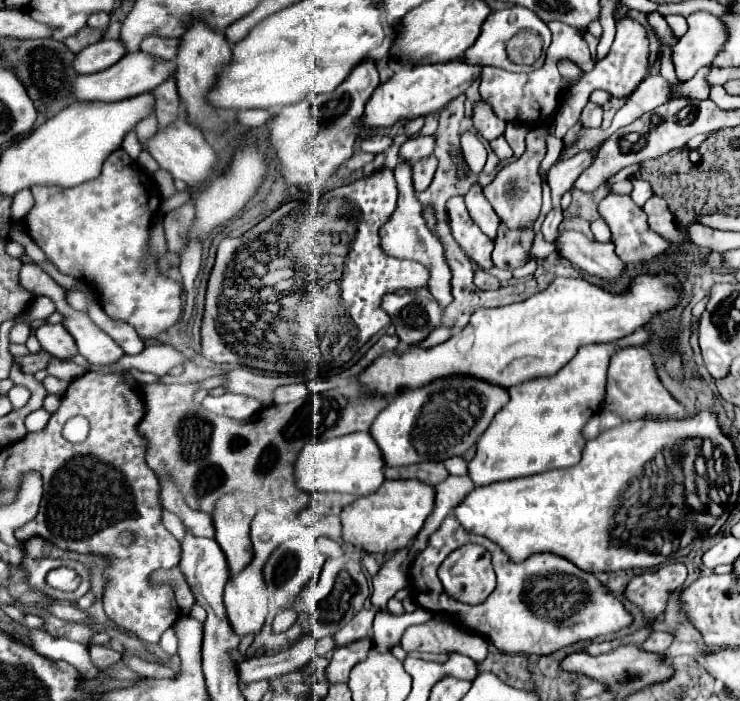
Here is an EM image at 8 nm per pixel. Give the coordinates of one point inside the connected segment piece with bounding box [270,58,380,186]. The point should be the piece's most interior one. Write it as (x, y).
(311, 138)

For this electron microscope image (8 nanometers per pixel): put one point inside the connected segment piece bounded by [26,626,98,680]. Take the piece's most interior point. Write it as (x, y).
(74, 653)

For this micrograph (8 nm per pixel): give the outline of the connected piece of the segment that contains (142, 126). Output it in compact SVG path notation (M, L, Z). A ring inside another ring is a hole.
M152 112L144 120L140 120L140 124L136 126L136 134L138 134L140 144L144 144L144 138L148 138L148 134L154 134L154 132L156 132L156 116Z

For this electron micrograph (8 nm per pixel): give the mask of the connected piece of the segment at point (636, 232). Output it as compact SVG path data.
M608 194L600 202L600 216L610 226L610 230L612 230L612 242L616 244L616 252L620 254L620 258L626 264L632 264L632 266L648 264L650 260L658 258L660 254L664 254L670 248L670 242L668 240L660 238L654 230L650 230L650 226L646 222L644 210L640 206L636 206L630 196L614 196L614 194Z

